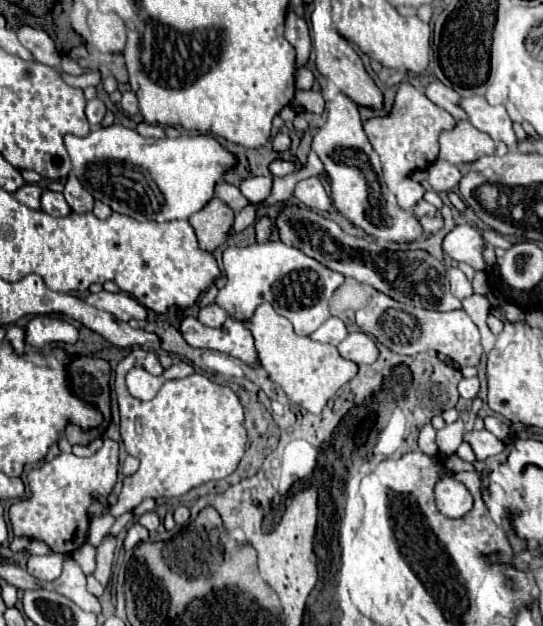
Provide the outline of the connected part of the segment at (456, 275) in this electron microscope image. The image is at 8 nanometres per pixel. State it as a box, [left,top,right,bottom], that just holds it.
[447,268,473,300]

